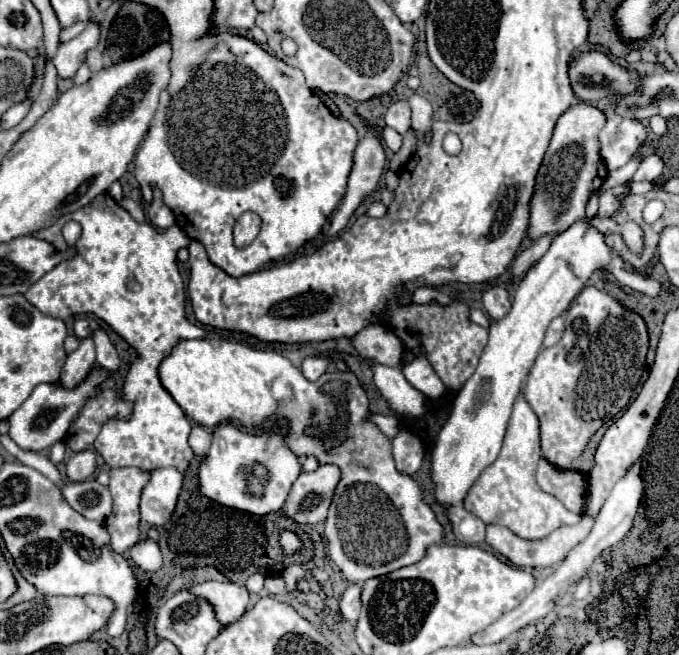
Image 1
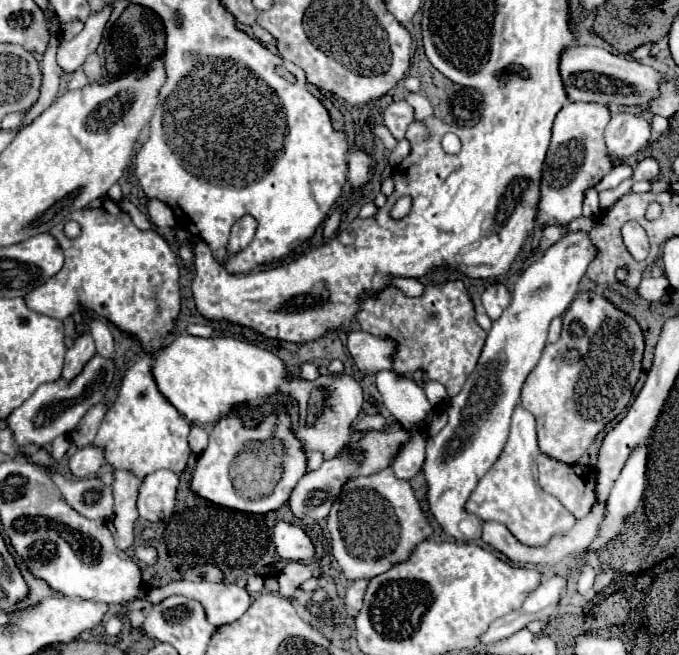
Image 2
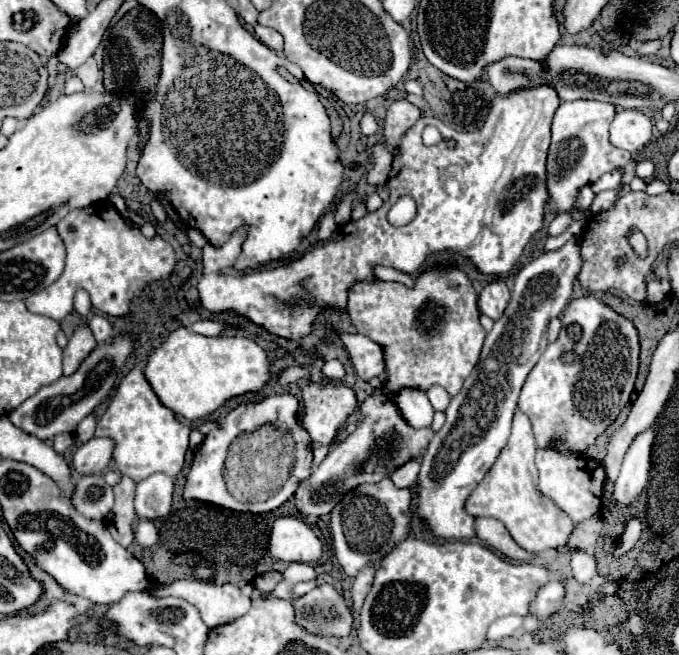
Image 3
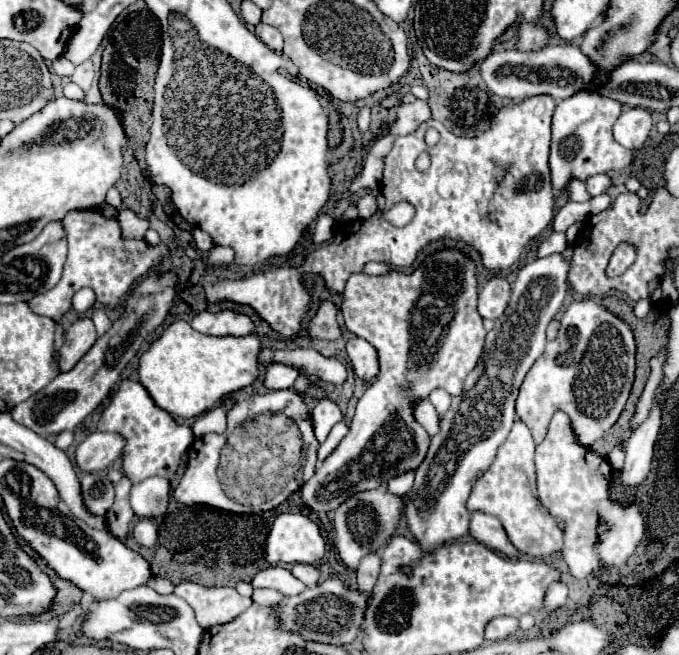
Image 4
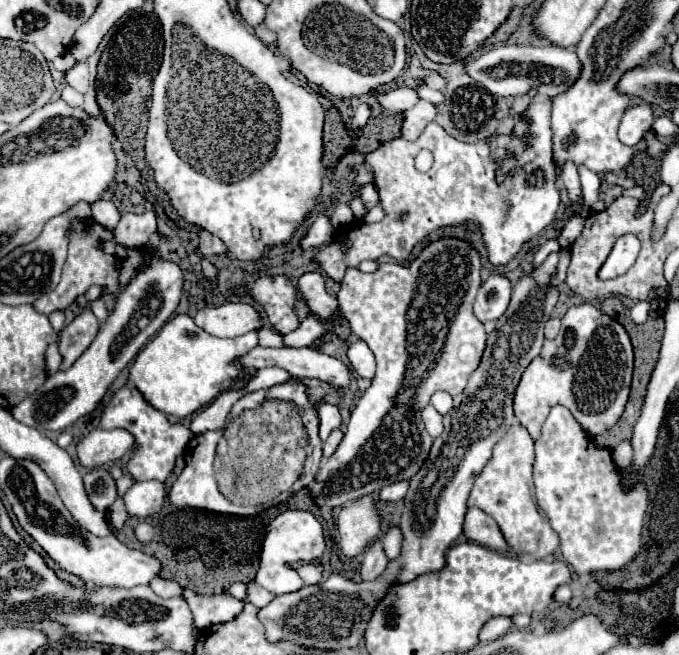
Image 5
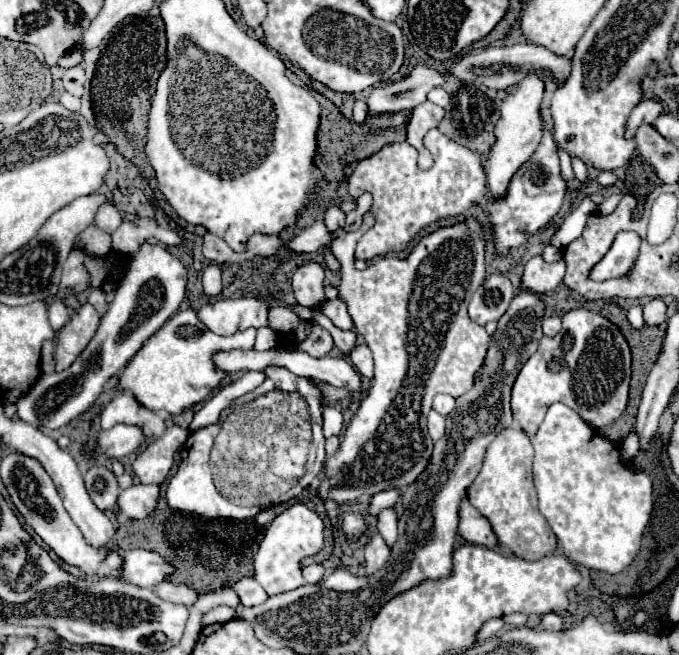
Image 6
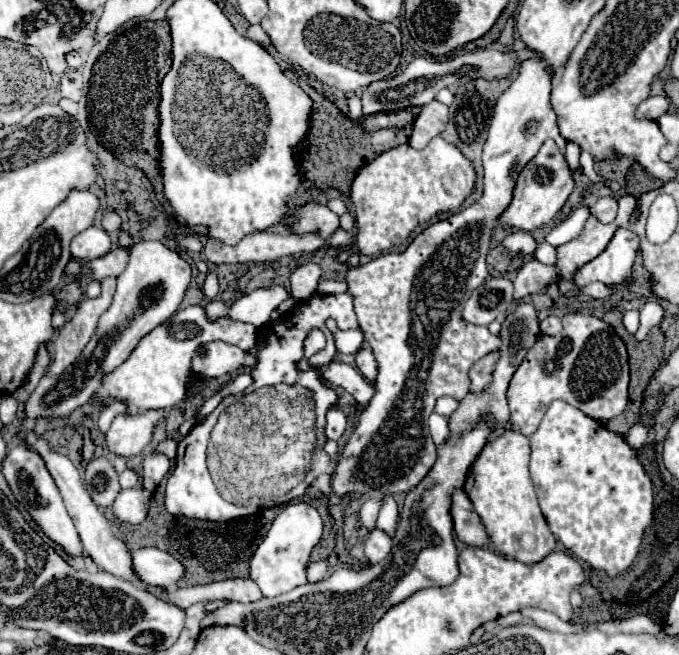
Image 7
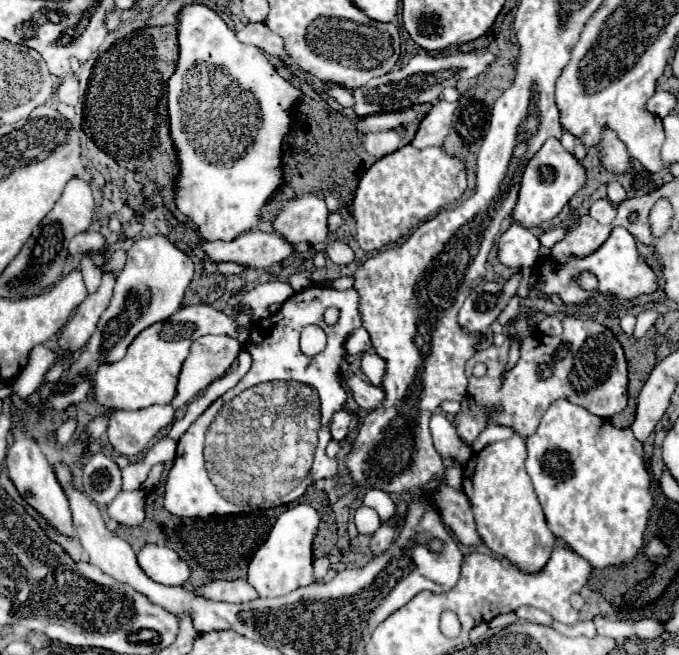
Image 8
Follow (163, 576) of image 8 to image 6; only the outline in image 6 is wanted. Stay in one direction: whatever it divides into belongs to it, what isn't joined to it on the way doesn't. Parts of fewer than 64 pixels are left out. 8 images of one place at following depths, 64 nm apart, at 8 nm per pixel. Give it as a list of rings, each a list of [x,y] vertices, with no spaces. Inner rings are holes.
[[[120,550],[120,556],[122,566],[118,570],[118,578],[134,586],[150,588],[174,572],[174,568],[156,552]]]

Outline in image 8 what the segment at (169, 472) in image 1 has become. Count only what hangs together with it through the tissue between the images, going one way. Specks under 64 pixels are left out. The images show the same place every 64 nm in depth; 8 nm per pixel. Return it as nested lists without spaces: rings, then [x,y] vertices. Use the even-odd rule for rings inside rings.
[[[144,490],[120,492],[108,506],[108,516],[124,526],[138,526],[144,520]]]

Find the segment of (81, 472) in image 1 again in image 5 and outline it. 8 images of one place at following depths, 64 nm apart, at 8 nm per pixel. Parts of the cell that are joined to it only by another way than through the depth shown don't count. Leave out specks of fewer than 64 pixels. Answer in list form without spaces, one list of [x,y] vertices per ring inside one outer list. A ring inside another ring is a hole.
[[[96,428],[78,444],[78,460],[84,468],[98,468],[108,462],[120,460],[134,446],[132,434],[124,430]]]

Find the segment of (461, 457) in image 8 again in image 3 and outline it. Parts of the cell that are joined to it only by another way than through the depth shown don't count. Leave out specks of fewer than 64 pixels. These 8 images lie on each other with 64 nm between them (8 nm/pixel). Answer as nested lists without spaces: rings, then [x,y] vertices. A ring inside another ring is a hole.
[[[402,388],[394,396],[394,404],[398,406],[400,416],[412,426],[412,428],[424,428],[432,424],[434,408],[420,388]]]

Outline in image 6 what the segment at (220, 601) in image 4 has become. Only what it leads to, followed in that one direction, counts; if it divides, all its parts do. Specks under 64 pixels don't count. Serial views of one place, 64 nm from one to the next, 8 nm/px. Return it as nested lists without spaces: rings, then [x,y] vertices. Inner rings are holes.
[[[216,606],[212,608],[210,612],[206,612],[202,616],[202,626],[208,626],[208,624],[214,624],[214,622],[228,622],[236,616],[236,610],[230,608],[230,606]]]

